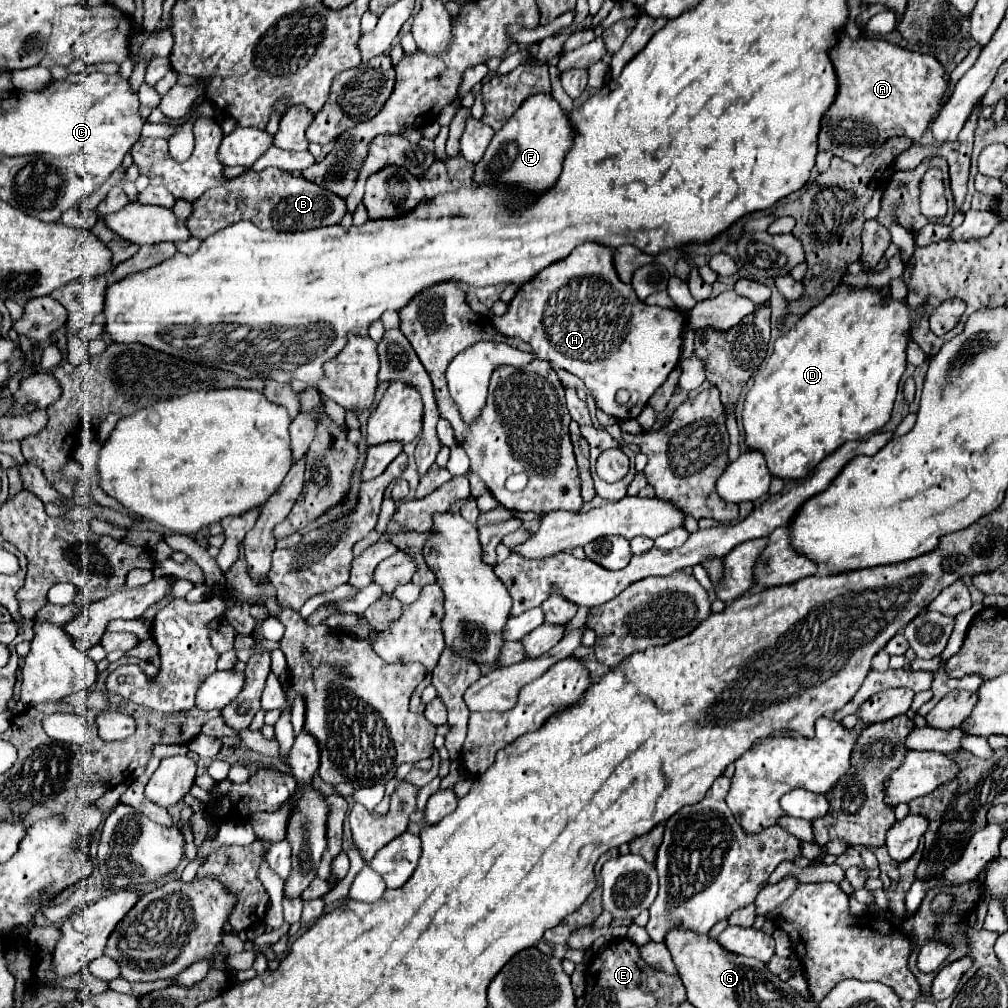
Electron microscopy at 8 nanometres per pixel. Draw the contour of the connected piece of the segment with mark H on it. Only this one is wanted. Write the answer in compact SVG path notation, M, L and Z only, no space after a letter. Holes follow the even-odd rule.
M582 243L566 259L542 269L536 277L518 289L504 315L492 317L492 323L502 335L518 337L530 343L532 353L538 359L580 377L588 391L594 395L596 407L620 421L636 419L652 393L676 367L682 347L680 335L684 331L684 315L674 309L664 309L640 301L634 293L634 287L624 283L618 273L614 273L614 247L598 243ZM618 389L626 389L630 393L630 401L626 405L616 403L614 395Z

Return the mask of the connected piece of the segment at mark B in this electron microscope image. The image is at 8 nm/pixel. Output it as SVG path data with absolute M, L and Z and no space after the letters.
M268 167L260 173L248 169L240 177L232 179L230 185L206 191L198 201L192 203L192 207L194 209L190 221L186 221L186 227L190 235L198 237L200 241L240 219L248 219L260 229L306 231L322 225L336 225L346 213L346 201L338 195L316 187L304 177L296 177L276 167Z

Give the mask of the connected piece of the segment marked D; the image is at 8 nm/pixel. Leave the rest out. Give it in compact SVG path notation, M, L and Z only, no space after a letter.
M840 283L824 301L800 317L794 329L776 339L768 373L762 373L760 381L754 381L742 411L746 443L750 449L764 453L774 477L806 477L824 457L834 453L846 441L872 435L888 423L900 377L906 371L910 329L920 321L926 307L928 303L924 301L918 309L914 309L906 305L906 299L898 301L892 293L884 293L884 289L878 287L854 287Z

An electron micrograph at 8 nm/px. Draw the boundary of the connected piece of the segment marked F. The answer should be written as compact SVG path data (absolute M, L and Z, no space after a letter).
M536 93L534 97L528 97L518 113L514 113L514 117L510 117L510 121L494 135L482 161L476 163L474 181L522 185L522 189L542 193L542 189L554 185L572 143L574 125L570 125L570 113L560 107L552 93Z

